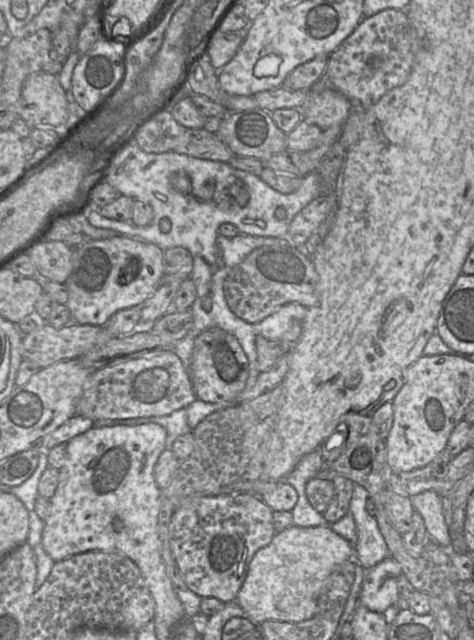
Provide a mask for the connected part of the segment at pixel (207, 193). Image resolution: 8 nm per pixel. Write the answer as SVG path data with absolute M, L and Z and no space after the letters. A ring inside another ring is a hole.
M133 137L118 146L104 163L105 168L108 167L108 169L106 173L103 171L98 182L105 180L121 195L148 203L153 208L154 218L148 226L137 226L131 221L106 218L99 213L98 209L89 209L84 214L90 224L97 228L115 230L122 236L139 236L164 251L174 247L186 248L193 257L193 271L190 279L196 286L197 297L202 297L200 305L205 311L211 309L211 300L207 293L210 293L214 272L223 269L218 267L218 258L222 258L225 267L230 267L233 250L238 250L244 255L249 255L255 250L238 248L240 245L226 246L225 249L224 244L218 245L216 240L221 224L231 223L239 229L240 233L246 235L286 238L293 218L311 201L323 194L322 177L317 171L312 171L303 177L300 187L295 192L284 194L269 186L259 175L234 169L228 162L200 159L176 152L147 153L139 147ZM179 170L186 171L191 178L190 194L178 192L171 183L172 174ZM237 180L242 181L249 192L249 201L244 207L240 207L230 196L229 184ZM278 208L285 210L285 219L276 217ZM163 218L168 218L171 222L171 229L167 233L160 229L159 223Z

